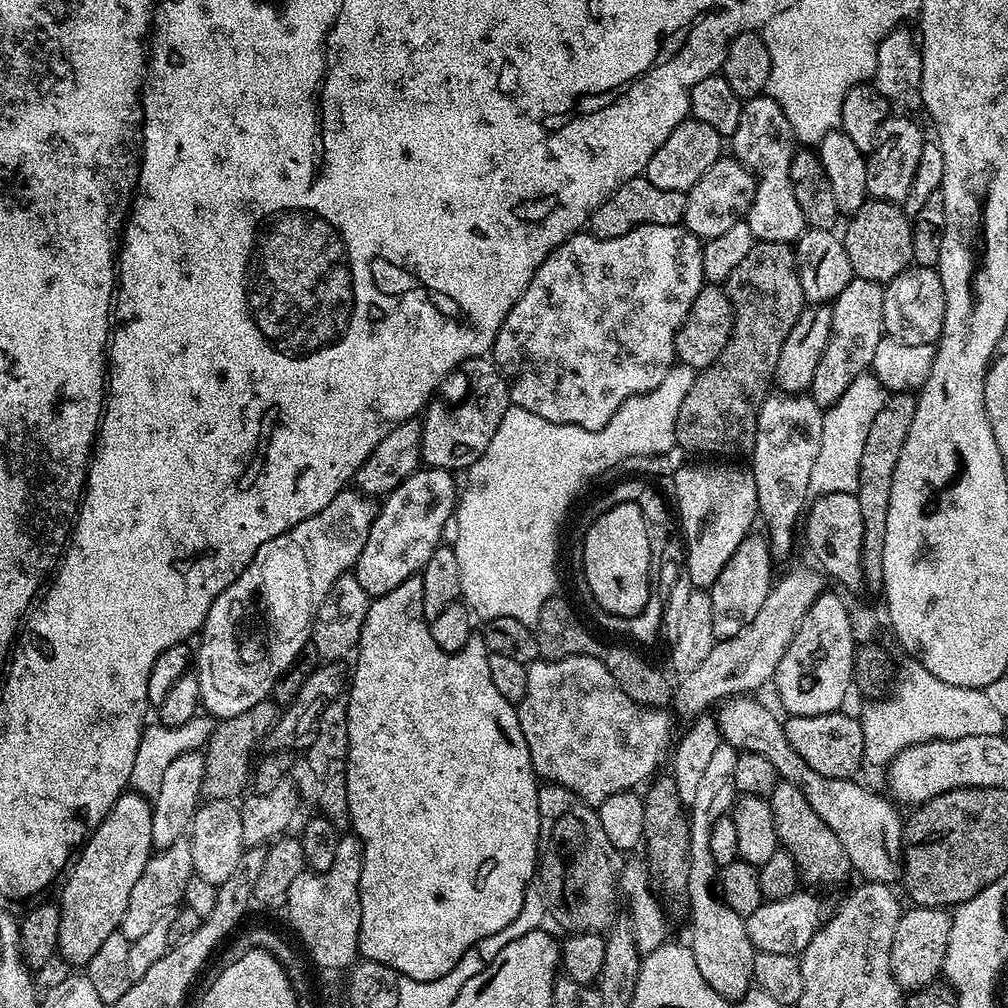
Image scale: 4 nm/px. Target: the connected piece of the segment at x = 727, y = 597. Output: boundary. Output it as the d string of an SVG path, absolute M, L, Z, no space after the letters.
M753 530L746 538L742 538L742 542L738 542L738 550L734 550L730 562L722 566L722 574L718 574L710 589L716 640L734 638L738 630L750 626L750 622L754 622L754 614L762 610L762 602L766 602L766 594L770 594L772 589L772 547L768 544L767 535L760 533L759 536L758 532Z

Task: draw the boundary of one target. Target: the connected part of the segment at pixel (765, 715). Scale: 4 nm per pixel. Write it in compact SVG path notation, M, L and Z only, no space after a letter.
M755 695L729 696L719 705L720 713L714 716L723 743L740 752L762 754L774 765L777 777L783 783L798 786L802 794L806 794L806 802L810 802L814 814L838 834L838 842L842 842L842 850L846 850L849 865L865 881L873 884L895 885L902 876L902 853L904 851L904 821L900 816L901 809L891 799L879 796L868 788L856 784L855 779L826 778L810 766L806 766L802 754L790 746L790 738L786 738L781 717L776 717Z

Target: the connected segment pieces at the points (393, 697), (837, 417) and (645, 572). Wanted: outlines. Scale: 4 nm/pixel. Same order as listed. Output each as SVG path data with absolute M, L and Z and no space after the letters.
M419 574L406 578L406 582L401 582L399 586L394 586L390 594L382 594L375 597L368 605L366 622L362 626L360 643L356 646L354 661L356 669L350 672L350 687L346 692L348 701L348 737L350 746L348 747L348 763L344 766L344 777L346 778L346 802L350 806L350 825L351 831L357 838L364 843L364 861L362 862L362 878L360 879L360 909L362 910L362 922L360 923L360 950L359 955L364 960L373 960L379 964L390 966L396 971L397 976L405 980L417 980L418 982L430 982L450 974L454 966L466 954L466 950L477 947L487 936L492 936L495 932L500 932L503 928L508 928L520 916L520 911L524 908L524 899L528 896L528 883L533 883L534 877L538 872L538 842L540 841L540 788L538 787L538 777L532 768L532 759L526 738L522 738L522 726L520 725L519 715L514 714L514 705L506 702L502 694L494 690L494 682L488 677L488 658L489 651L481 643L469 642L464 647L463 652L442 652L438 646L432 644L429 621L422 614L422 578Z
M871 371L863 372L838 398L838 402L827 409L824 414L824 433L818 458L814 462L814 474L810 474L809 493L825 496L831 492L856 492L858 490L858 466L862 462L862 449L866 447L866 434L870 422L882 410L889 398L888 389L878 382Z
M622 502L602 514L589 527L584 536L582 556L584 556L584 580L592 591L598 607L610 615L637 616L646 606L646 602L654 595L654 588L648 581L653 575L652 551L650 550L650 534L646 526L646 518L642 518L639 503Z

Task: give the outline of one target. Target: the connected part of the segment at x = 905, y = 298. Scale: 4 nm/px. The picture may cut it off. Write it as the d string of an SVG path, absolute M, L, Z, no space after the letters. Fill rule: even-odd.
M913 266L884 285L882 298L884 330L897 344L935 345L942 334L945 314L946 294L942 290L942 278L936 268Z

